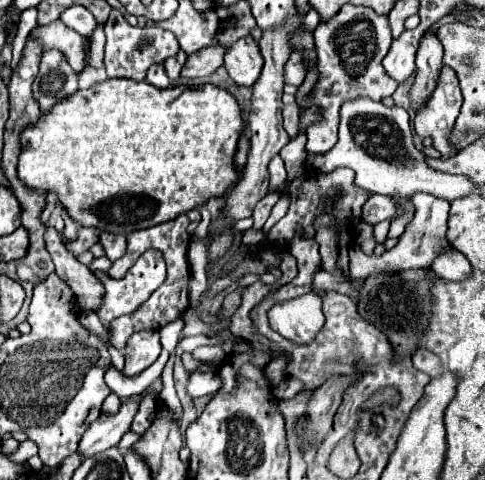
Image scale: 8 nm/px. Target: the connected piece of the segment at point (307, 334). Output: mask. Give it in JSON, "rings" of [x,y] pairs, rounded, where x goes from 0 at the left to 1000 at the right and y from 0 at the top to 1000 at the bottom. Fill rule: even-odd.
{"rings":[[[631,610],[619,623],[598,623],[581,640],[557,644],[561,685],[581,702],[606,706],[610,715],[631,715],[652,702],[668,677],[664,623],[656,610]]]}

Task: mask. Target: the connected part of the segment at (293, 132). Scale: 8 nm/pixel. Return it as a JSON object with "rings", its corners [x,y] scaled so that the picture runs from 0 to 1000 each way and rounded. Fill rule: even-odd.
{"rings":[[[602,215],[602,219],[590,219],[586,231],[586,269],[598,285],[610,285],[614,281],[614,219]]]}

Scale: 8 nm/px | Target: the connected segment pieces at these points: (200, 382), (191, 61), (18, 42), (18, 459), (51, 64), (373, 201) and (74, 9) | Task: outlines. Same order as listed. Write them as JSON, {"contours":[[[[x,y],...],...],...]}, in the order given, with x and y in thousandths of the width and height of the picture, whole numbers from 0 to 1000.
{"contours":[[[[396,777],[388,794],[388,823],[392,827],[416,827],[416,823],[437,823],[454,806],[449,777]]],[[[421,98],[396,115],[388,115],[388,127],[375,144],[375,160],[400,165],[400,160],[425,160],[441,152],[458,135],[462,98]]],[[[62,15],[62,19],[49,19],[41,27],[41,44],[37,44],[37,69],[29,77],[29,123],[25,123],[25,144],[33,144],[41,119],[45,119],[45,106],[49,106],[49,94],[54,94],[54,81],[62,73],[62,65],[78,52],[78,19],[74,15]]],[[[54,915],[54,919],[45,919],[41,927],[37,927],[37,935],[33,940],[25,940],[25,944],[12,944],[12,952],[21,956],[21,960],[29,960],[29,965],[54,965],[62,952],[70,952],[78,944],[78,931],[62,919],[62,915]]],[[[95,106],[70,169],[70,206],[87,235],[99,235],[120,210],[161,190],[161,156],[148,148],[124,106]]],[[[771,402],[771,406],[759,410],[759,419],[746,431],[746,460],[763,465],[763,469],[775,469],[792,456],[812,452],[816,440],[821,440],[821,423],[808,410]]],[[[148,10],[148,15],[140,15],[136,23],[128,23],[124,44],[128,44],[136,56],[153,60],[157,69],[165,69],[169,77],[181,77],[181,73],[190,69],[190,60],[198,56],[194,31],[190,31],[177,15],[169,15],[169,10]]]]}

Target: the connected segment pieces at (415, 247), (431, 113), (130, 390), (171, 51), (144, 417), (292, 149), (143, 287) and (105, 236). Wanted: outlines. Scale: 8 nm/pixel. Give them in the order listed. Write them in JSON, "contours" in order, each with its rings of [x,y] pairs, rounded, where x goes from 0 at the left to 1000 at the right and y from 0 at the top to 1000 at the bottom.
{"contours":[[[[866,402],[866,406],[854,406],[849,410],[849,423],[858,431],[858,448],[854,456],[837,469],[833,485],[825,490],[821,498],[821,510],[804,523],[796,523],[792,531],[755,531],[746,525],[740,510],[730,508],[722,515],[722,577],[734,581],[734,577],[746,577],[755,581],[759,573],[767,569],[800,569],[800,565],[825,565],[825,560],[862,560],[862,556],[887,556],[891,544],[932,519],[924,494],[920,494],[920,481],[924,481],[924,435],[928,435],[928,423],[915,419],[915,415],[895,415],[891,406],[882,402]]],[[[911,140],[899,181],[882,210],[854,235],[858,277],[887,285],[891,302],[907,315],[911,331],[940,323],[940,306],[928,298],[928,277],[953,219],[953,194],[944,181],[940,152],[928,140]]],[[[334,731],[334,740],[330,740],[301,773],[293,773],[293,777],[280,781],[280,785],[256,785],[235,760],[227,760],[223,773],[219,773],[219,781],[214,781],[219,802],[223,802],[231,815],[239,815],[239,823],[243,823],[252,835],[264,831],[264,827],[272,827],[272,823],[285,823],[285,819],[301,815],[301,810],[334,781],[346,744],[351,744],[351,735]]],[[[231,23],[223,44],[214,48],[219,65],[219,102],[214,102],[214,135],[223,160],[260,160],[276,169],[293,169],[301,160],[301,148],[318,131],[338,131],[346,119],[363,115],[371,94],[363,90],[363,77],[351,65],[338,65],[330,56],[272,56],[247,23]]],[[[301,815],[293,827],[297,827],[297,831],[289,835],[285,860],[280,860],[280,869],[272,873],[272,890],[268,890],[268,898],[272,898],[272,902],[285,902],[285,906],[293,906],[297,898],[305,898],[305,890],[313,885],[318,865],[322,865],[322,831],[318,831],[313,815]]],[[[623,277],[610,290],[598,290],[594,302],[581,306],[577,327],[581,327],[588,342],[594,381],[627,360],[631,323],[635,323],[631,319],[631,281],[623,281]]],[[[313,519],[313,531],[293,531],[266,560],[260,577],[252,577],[252,581],[231,581],[214,565],[194,565],[194,577],[219,602],[219,610],[210,619],[210,635],[198,644],[198,652],[212,675],[227,673],[233,665],[247,660],[256,648],[272,652],[297,623],[305,623],[305,615],[313,615],[313,606],[322,606],[338,590],[342,544],[338,544],[338,531],[330,523]]],[[[206,485],[206,506],[214,510],[219,535],[247,540],[260,527],[260,494],[256,490],[235,490],[235,485]]]]}

